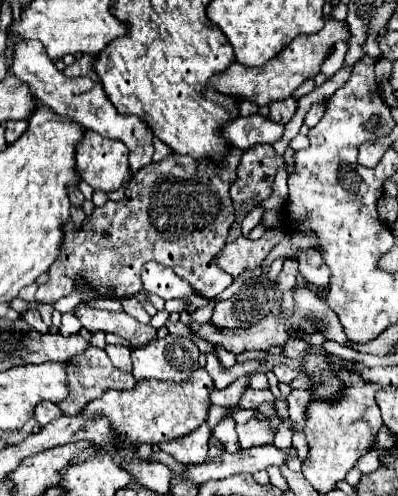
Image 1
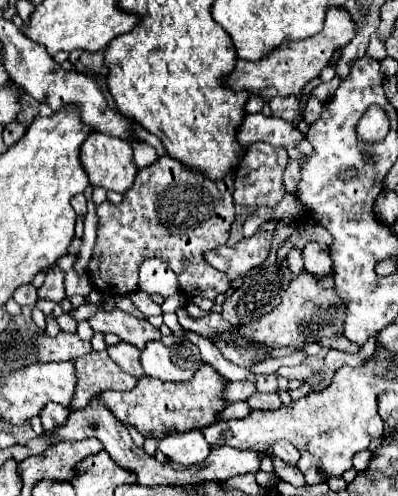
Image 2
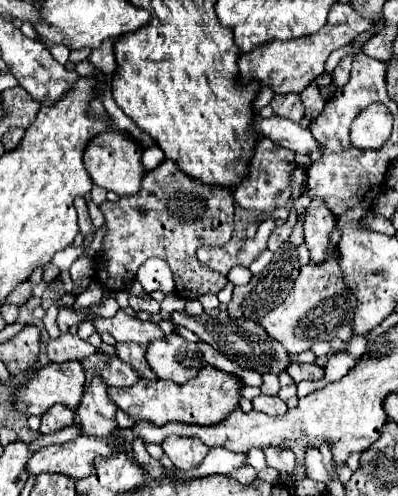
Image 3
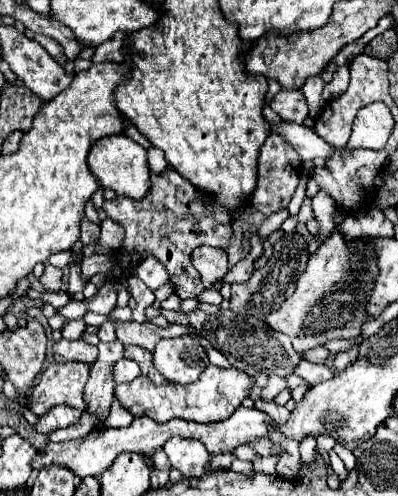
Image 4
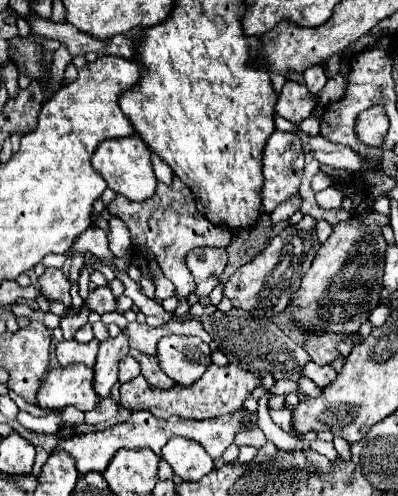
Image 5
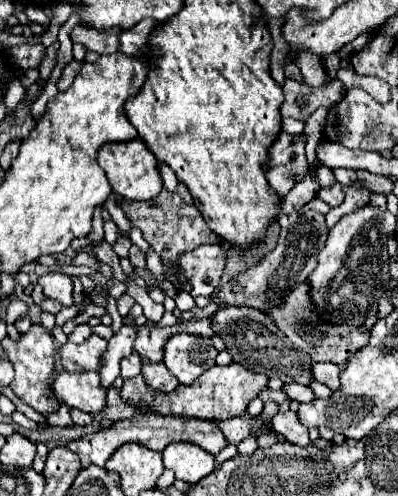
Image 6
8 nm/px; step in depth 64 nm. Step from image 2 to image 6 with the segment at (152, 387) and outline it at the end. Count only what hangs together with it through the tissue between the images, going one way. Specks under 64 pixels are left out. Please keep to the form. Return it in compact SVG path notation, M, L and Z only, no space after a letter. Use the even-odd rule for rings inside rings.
M232 362L228 366L212 366L208 372L204 372L204 376L200 376L200 380L194 380L190 386L180 384L180 386L176 386L176 390L172 390L168 394L148 388L142 376L128 378L128 380L124 380L120 394L126 404L140 406L140 408L146 406L160 416L172 414L172 416L188 416L188 418L226 420L226 418L234 418L234 416L240 416L242 412L246 412L248 402L252 398L256 398L258 392L264 388L266 388L264 374L256 374L256 372L246 370L240 364Z

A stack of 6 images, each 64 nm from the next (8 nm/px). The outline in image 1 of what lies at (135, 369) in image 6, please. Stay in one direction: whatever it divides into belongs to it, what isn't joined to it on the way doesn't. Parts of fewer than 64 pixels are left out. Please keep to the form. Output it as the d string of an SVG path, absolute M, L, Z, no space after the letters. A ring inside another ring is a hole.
M88 346L80 356L74 356L72 360L66 362L66 368L68 368L68 400L62 400L60 404L56 404L64 416L76 416L82 412L82 408L102 396L102 392L114 388L114 390L130 390L134 388L136 380L130 372L120 372L118 368L112 366L112 362L108 360L106 352L100 350L100 348L94 348L94 346Z

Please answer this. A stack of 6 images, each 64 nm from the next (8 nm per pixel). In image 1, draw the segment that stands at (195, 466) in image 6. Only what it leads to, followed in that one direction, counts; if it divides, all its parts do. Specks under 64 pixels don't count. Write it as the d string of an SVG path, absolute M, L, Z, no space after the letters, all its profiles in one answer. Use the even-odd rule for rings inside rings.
M204 422L200 428L196 428L196 432L190 432L180 440L160 444L160 450L172 454L180 464L202 464L208 454L210 436L212 436L210 426Z

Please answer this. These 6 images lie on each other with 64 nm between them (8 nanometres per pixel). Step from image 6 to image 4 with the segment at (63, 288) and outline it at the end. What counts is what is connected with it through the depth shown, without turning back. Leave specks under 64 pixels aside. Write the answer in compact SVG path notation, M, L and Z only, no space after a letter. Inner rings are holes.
M46 264L46 270L44 270L40 282L44 284L46 290L50 290L50 292L58 292L58 288L60 288L60 278L62 278L62 270L56 268L56 266Z

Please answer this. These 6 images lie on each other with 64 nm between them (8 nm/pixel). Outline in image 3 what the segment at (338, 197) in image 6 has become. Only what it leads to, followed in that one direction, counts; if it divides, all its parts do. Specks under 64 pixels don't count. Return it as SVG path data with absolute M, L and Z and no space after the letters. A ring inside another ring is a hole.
M312 200L304 214L304 238L310 250L310 262L326 260L328 236L334 230L334 218L322 200Z

